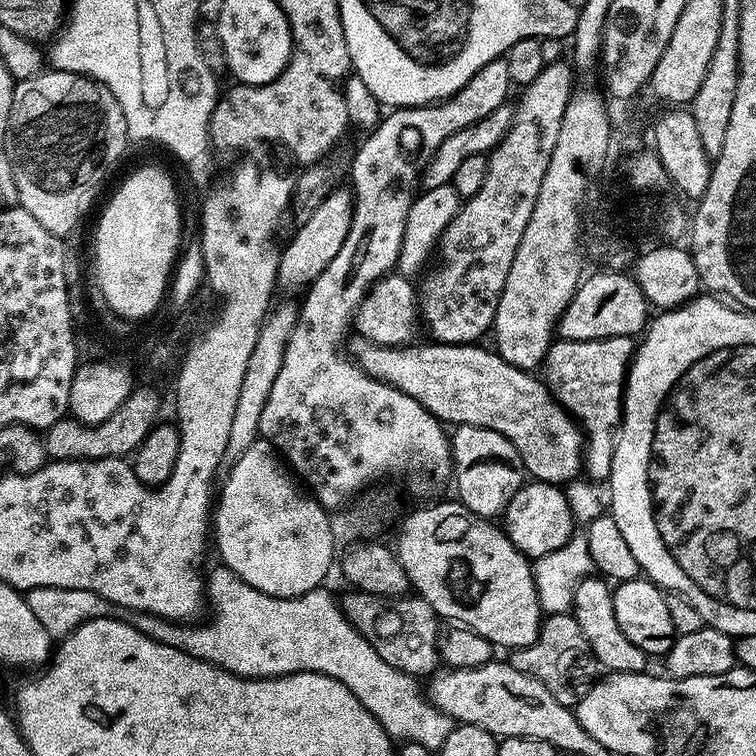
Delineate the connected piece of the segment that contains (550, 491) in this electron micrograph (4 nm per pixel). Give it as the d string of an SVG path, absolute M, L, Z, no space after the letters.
M525 482L518 494L510 498L502 513L502 527L516 549L533 561L566 546L568 539L574 535L574 521L564 488L558 484Z

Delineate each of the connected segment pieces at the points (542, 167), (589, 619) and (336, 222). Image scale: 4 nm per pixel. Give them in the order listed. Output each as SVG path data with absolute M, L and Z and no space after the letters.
M568 62L544 64L537 71L536 77L523 85L521 92L524 93L520 101L514 104L512 125L508 127L502 142L498 142L498 146L487 153L488 169L482 190L461 203L450 226L446 226L440 235L438 259L423 273L418 284L419 319L425 329L428 327L432 335L429 337L435 343L474 344L481 339L479 336L489 335L498 310L498 298L502 298L502 286L506 286L506 274L510 274L514 253L518 250L518 242L522 242L526 222L530 222L534 202L538 202L542 177L546 174L546 166L550 166L550 154L554 154L558 133L562 131L562 114L566 114L566 106L574 91L572 72L573 65Z
M596 574L586 577L578 582L574 590L570 614L578 622L582 634L586 634L586 642L590 642L590 650L601 669L608 672L642 672L650 657L648 653L638 650L638 646L634 646L626 634L622 634L622 626L618 626L618 618L614 618L613 591L613 585L607 579Z
M337 186L325 196L324 200L310 214L307 222L295 229L292 241L283 245L280 253L280 265L276 271L276 278L281 289L300 288L312 283L330 266L330 261L342 250L342 242L346 242L346 234L350 234L350 222L352 221L352 206L354 197L347 187Z

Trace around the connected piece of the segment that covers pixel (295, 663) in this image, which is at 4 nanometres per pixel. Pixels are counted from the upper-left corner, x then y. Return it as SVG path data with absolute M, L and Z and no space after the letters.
M209 567L206 572L206 604L210 612L212 608L212 617L205 624L164 620L149 612L137 612L134 627L140 631L140 635L149 636L157 644L165 644L175 651L185 652L193 660L205 660L215 667L226 669L233 676L247 678L252 682L263 681L269 676L328 676L335 683L346 686L348 692L354 694L358 702L362 702L365 713L379 724L380 731L393 741L425 746L433 752L438 752L445 744L454 727L452 719L431 704L415 677L382 662L378 650L374 650L374 646L366 642L356 625L345 618L337 597L332 597L327 587L314 588L300 597L272 597L248 585L228 567L217 567Z

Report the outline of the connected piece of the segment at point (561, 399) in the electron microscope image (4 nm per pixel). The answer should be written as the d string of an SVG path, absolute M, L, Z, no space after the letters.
M615 336L601 340L557 339L544 359L542 376L548 389L584 433L583 471L586 476L588 472L589 481L607 481L612 475L616 438L624 414L624 386L633 355L633 337Z

